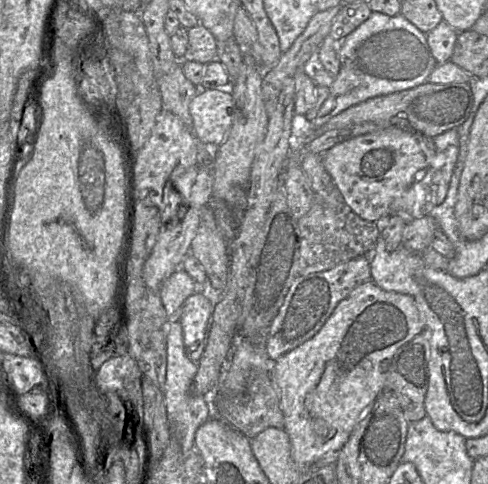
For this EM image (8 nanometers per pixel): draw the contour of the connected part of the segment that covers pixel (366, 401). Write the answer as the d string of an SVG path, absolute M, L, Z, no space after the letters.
M372 279L357 286L341 300L318 332L284 353L272 367L272 379L284 417L284 431L291 443L291 456L300 467L309 467L326 454L337 454L352 430L383 391L386 372L398 350L422 332L424 323L412 296L385 291Z

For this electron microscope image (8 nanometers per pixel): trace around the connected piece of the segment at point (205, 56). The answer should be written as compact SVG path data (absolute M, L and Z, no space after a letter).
M202 24L188 30L188 44L182 61L207 64L217 59L217 40Z

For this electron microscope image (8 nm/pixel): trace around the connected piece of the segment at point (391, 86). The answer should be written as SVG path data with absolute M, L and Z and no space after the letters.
M372 12L370 17L355 31L336 43L336 52L340 61L340 71L330 87L330 95L320 107L316 118L311 121L319 128L332 117L373 97L400 92L428 82L433 69L438 65L427 43L426 34L409 22L403 15L388 16Z

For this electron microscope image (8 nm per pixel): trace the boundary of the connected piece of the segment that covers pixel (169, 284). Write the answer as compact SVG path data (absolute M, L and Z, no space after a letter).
M183 268L171 274L161 284L159 291L168 318L177 316L184 301L195 292L209 294L215 302L221 295L221 292L212 289L208 278L205 284L198 285Z

